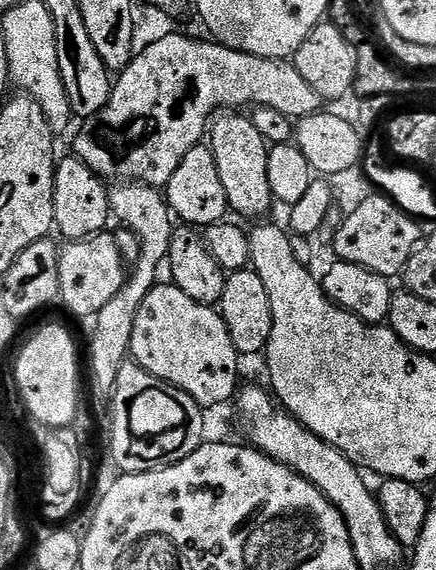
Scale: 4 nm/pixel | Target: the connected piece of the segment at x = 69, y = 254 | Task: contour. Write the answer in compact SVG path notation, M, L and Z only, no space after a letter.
M113 234L93 235L90 239L76 239L67 242L59 250L60 257L60 296L61 306L66 306L74 315L89 320L98 315L127 281L128 267L122 262L120 249Z

